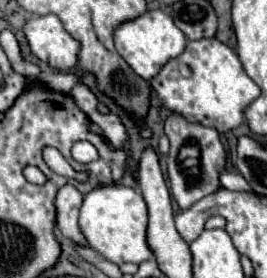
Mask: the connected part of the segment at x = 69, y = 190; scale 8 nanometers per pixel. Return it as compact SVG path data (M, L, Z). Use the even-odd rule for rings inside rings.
M64 185L56 195L56 223L66 239L86 245L82 231L78 229L78 211L84 195L74 185Z

